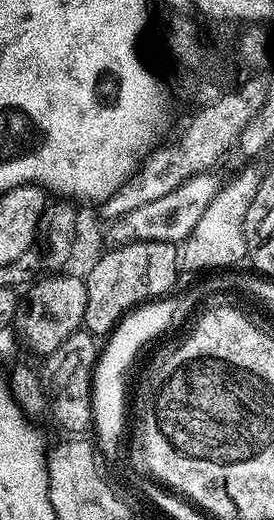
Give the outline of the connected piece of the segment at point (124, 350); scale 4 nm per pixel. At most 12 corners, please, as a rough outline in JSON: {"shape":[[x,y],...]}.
{"shape":[[179,298],[133,308],[105,340],[92,376],[97,450],[116,461],[126,375],[166,332]]}

